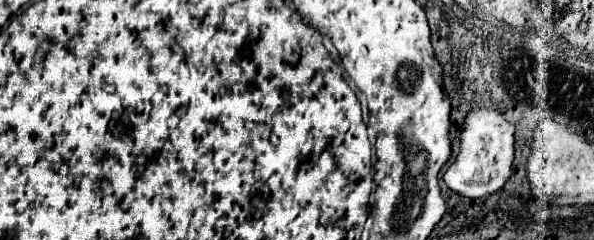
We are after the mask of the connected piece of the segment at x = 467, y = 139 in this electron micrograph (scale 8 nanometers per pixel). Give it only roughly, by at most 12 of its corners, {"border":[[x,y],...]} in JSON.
{"border":[[497,109],[465,119],[443,175],[477,199],[511,175],[513,125]]}

